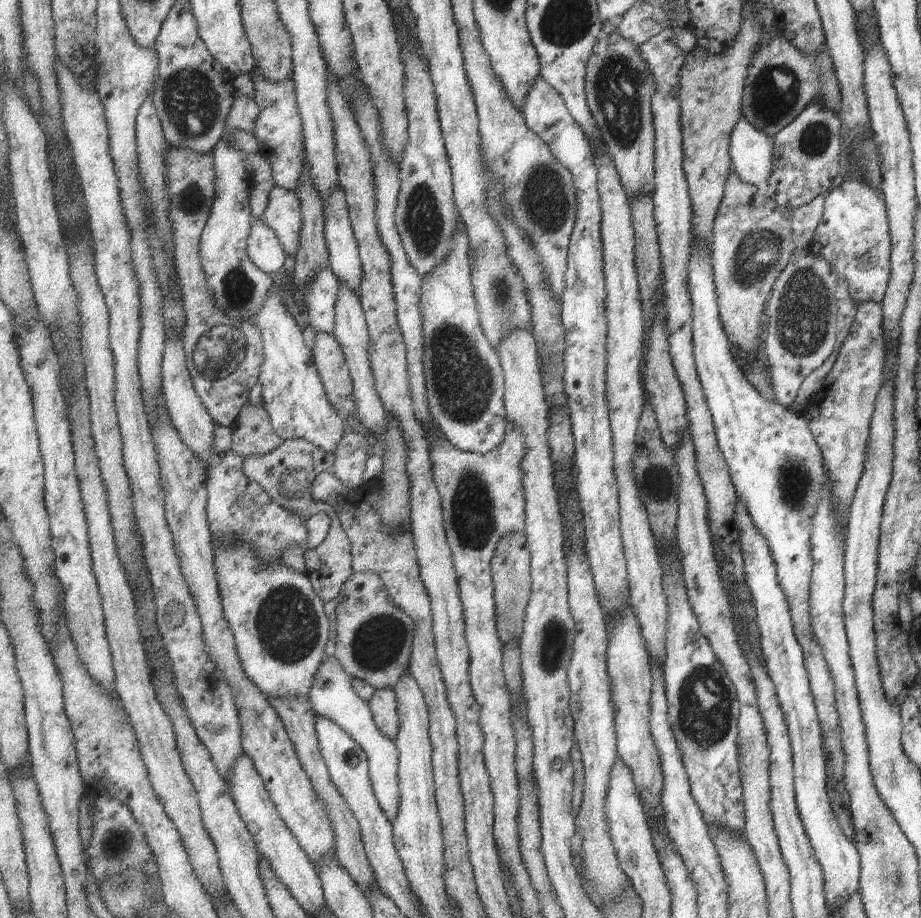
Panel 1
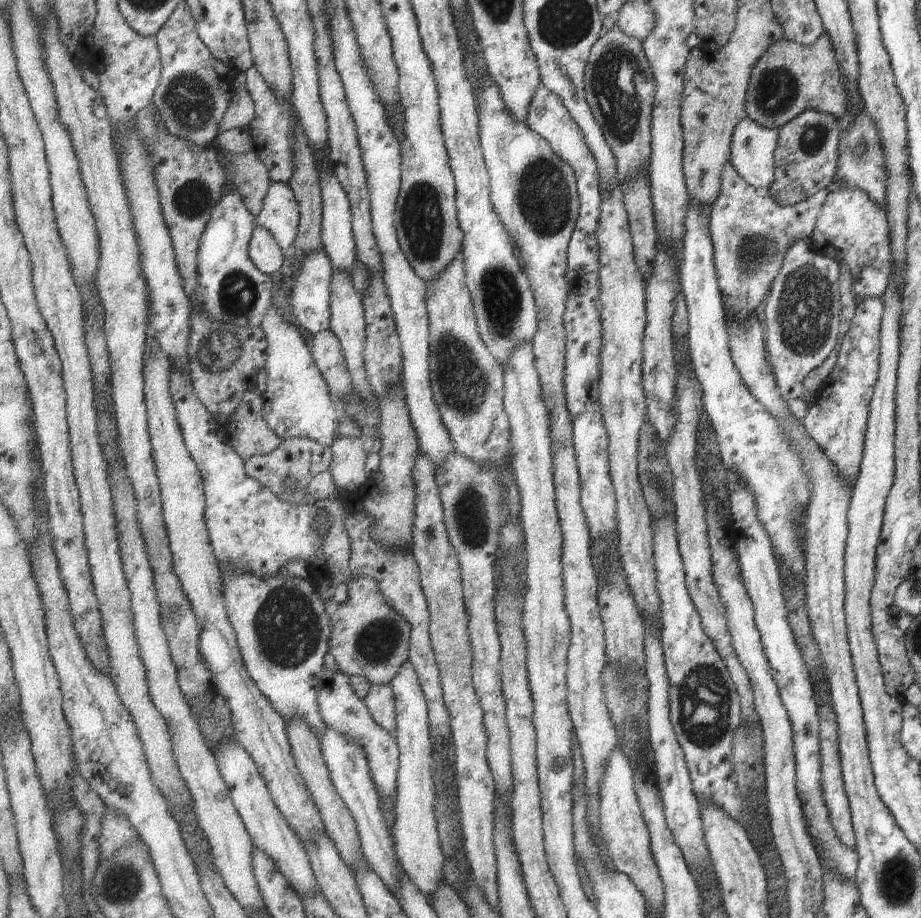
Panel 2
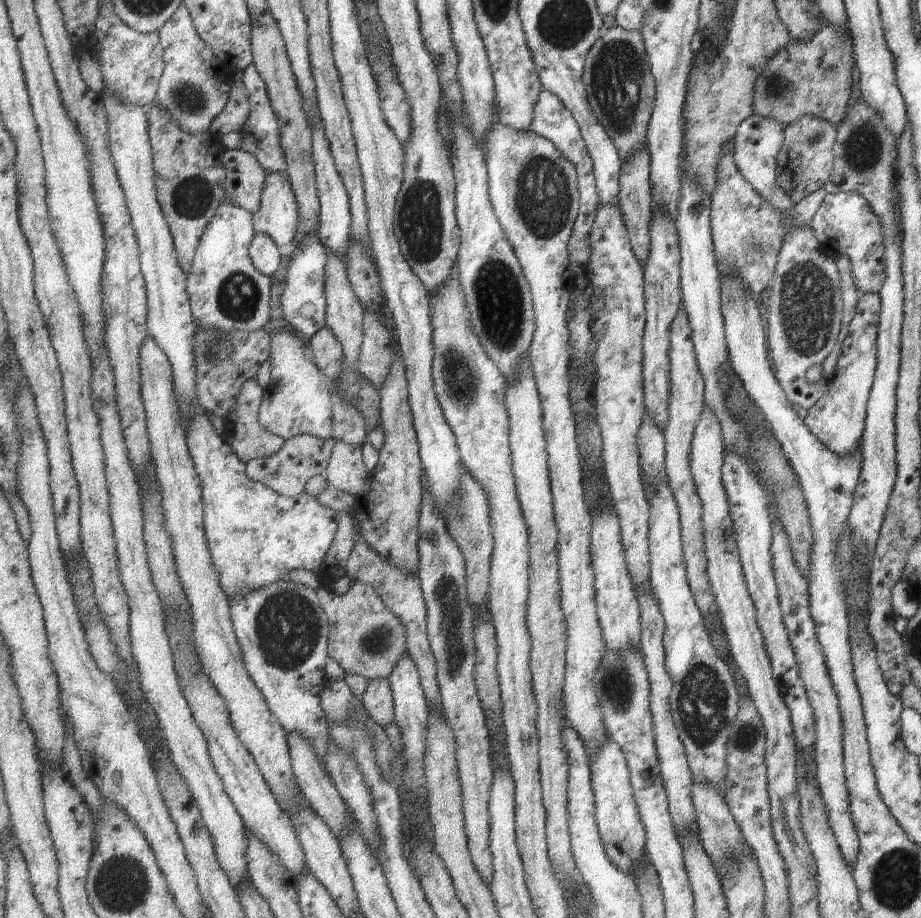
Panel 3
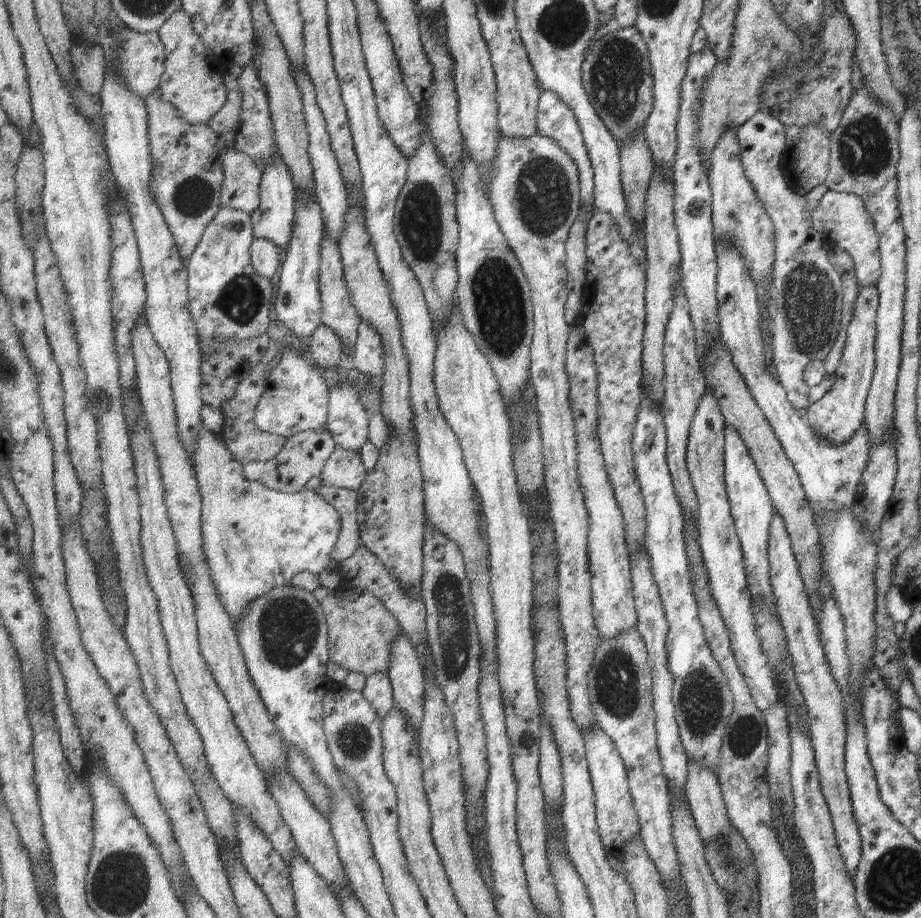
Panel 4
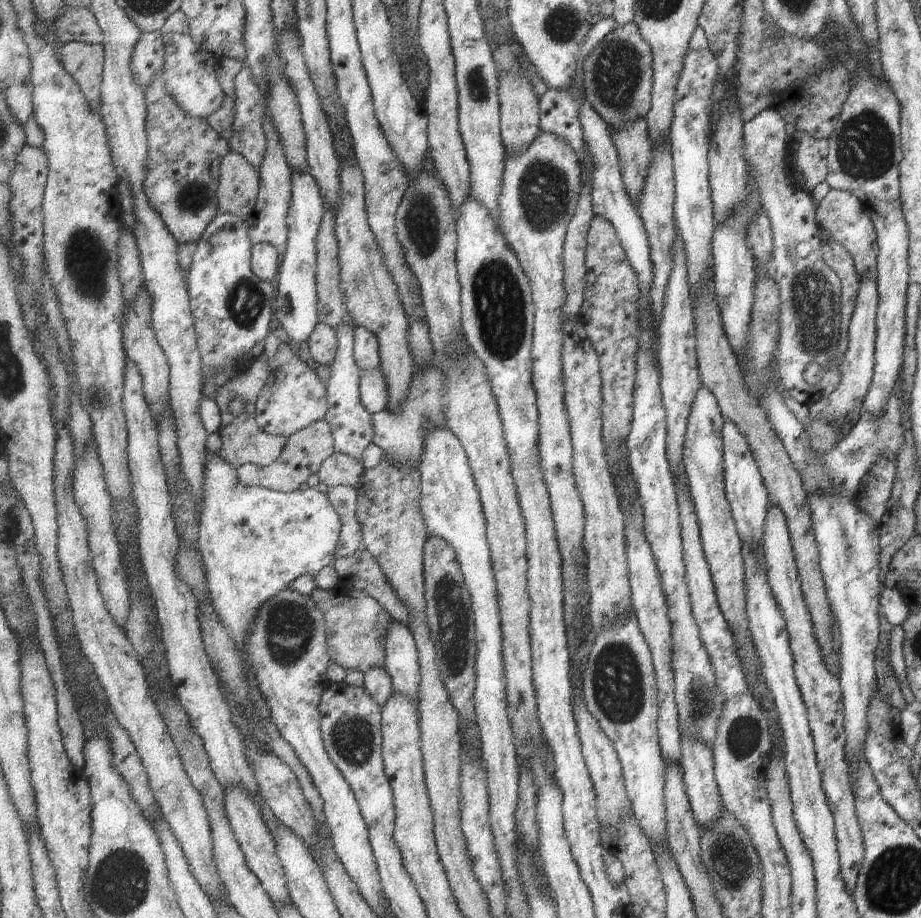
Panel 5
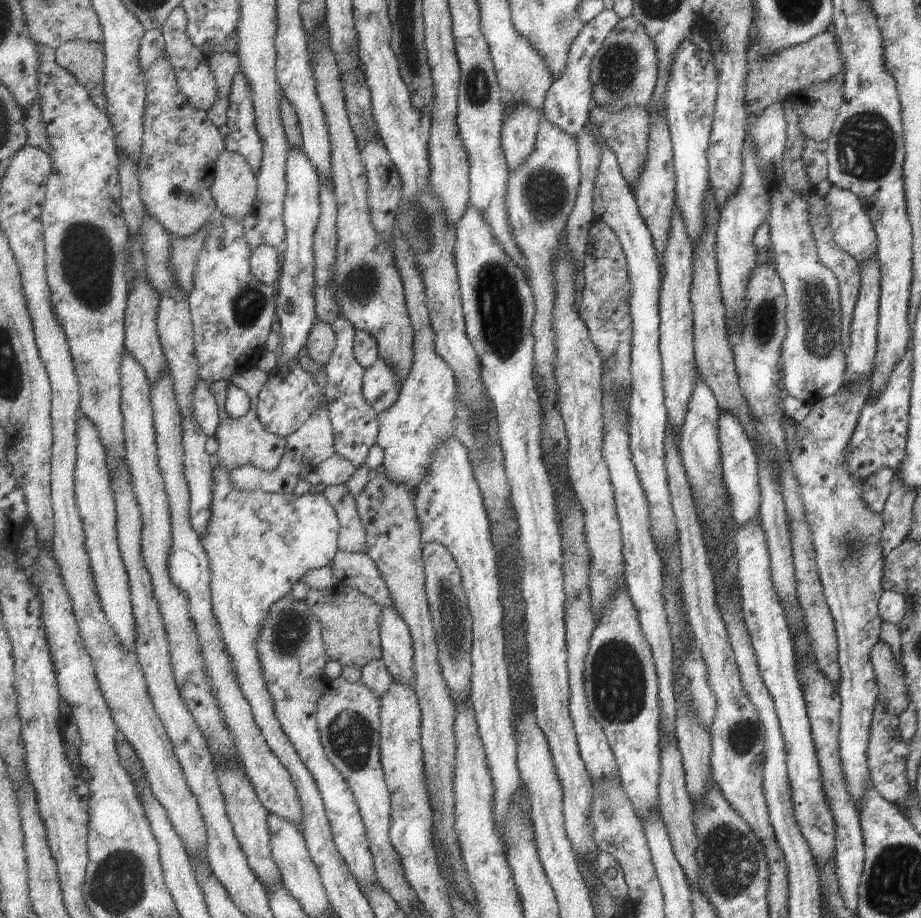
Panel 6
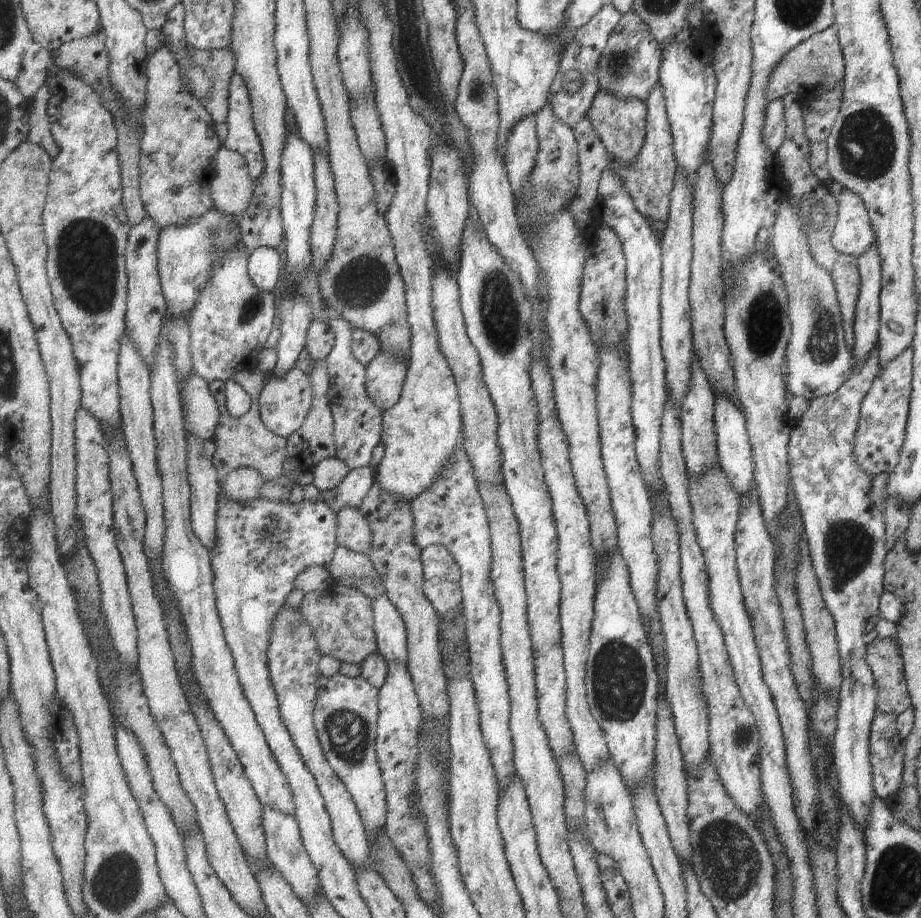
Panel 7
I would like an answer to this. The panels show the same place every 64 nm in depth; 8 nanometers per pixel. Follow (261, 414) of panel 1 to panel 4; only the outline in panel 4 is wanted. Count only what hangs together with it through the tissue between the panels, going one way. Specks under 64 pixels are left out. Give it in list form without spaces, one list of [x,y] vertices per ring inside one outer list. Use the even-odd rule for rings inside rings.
[[[265,360],[265,364],[258,364],[257,368],[253,370],[253,378],[249,378],[245,382],[245,386],[241,386],[241,392],[236,392],[236,395],[223,406],[225,419],[224,430],[221,434],[223,441],[233,453],[233,456],[244,465],[251,461],[267,462],[277,458],[280,452],[284,450],[285,443],[288,442],[285,437],[265,432],[256,423],[257,407],[266,387],[265,368],[267,368],[269,362],[271,360]]]

